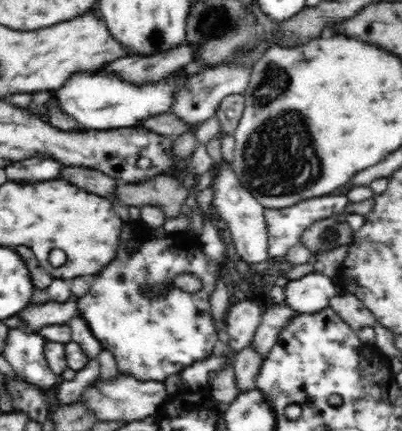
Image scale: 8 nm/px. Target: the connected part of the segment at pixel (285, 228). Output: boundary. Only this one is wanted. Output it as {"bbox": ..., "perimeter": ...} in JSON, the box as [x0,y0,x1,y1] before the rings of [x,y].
{"bbox":[264,193,349,258],"perimeter":[[[337,193],[337,195],[324,195],[317,199],[305,200],[301,203],[295,204],[291,207],[283,208],[283,211],[266,211],[264,215],[267,222],[268,233],[268,252],[271,258],[279,257],[279,255],[285,255],[290,247],[293,247],[303,232],[315,221],[320,219],[330,218],[331,216],[343,217],[345,207],[349,203],[345,193]]]}

